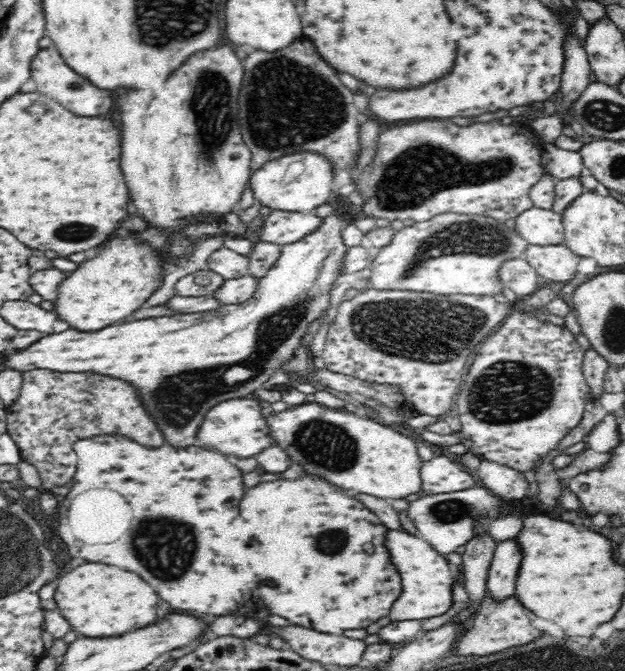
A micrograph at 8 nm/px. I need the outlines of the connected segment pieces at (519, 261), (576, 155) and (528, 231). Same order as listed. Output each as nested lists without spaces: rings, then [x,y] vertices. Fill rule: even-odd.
[[[522,257],[502,262],[498,276],[503,286],[510,288],[517,296],[532,294],[542,282],[539,274]]]
[[[542,142],[542,165],[554,182],[577,177],[584,172],[583,160],[579,152],[558,148],[554,143]]]
[[[530,208],[516,219],[515,231],[524,238],[528,244],[536,244],[539,246],[549,246],[548,244],[565,244],[564,229],[562,223],[562,214],[554,213],[552,210],[544,210],[540,208]]]

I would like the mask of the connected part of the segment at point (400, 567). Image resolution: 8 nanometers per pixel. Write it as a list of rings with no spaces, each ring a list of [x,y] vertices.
[[[388,529],[384,532],[384,545],[390,555],[390,563],[396,567],[402,583],[402,592],[392,602],[390,622],[403,620],[426,620],[440,616],[452,604],[452,584],[456,572],[450,570],[445,557],[434,550],[420,536],[410,535],[402,530]]]

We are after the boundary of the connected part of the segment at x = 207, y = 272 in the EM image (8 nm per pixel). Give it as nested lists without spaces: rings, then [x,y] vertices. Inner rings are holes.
[[[201,268],[176,281],[174,295],[183,297],[214,295],[224,284],[225,278],[209,268]]]

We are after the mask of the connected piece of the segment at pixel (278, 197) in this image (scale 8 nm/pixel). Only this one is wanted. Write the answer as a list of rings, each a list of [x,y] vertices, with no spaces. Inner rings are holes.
[[[305,152],[268,161],[251,174],[249,188],[262,207],[272,211],[308,213],[330,199],[332,179],[332,163],[324,155]]]

